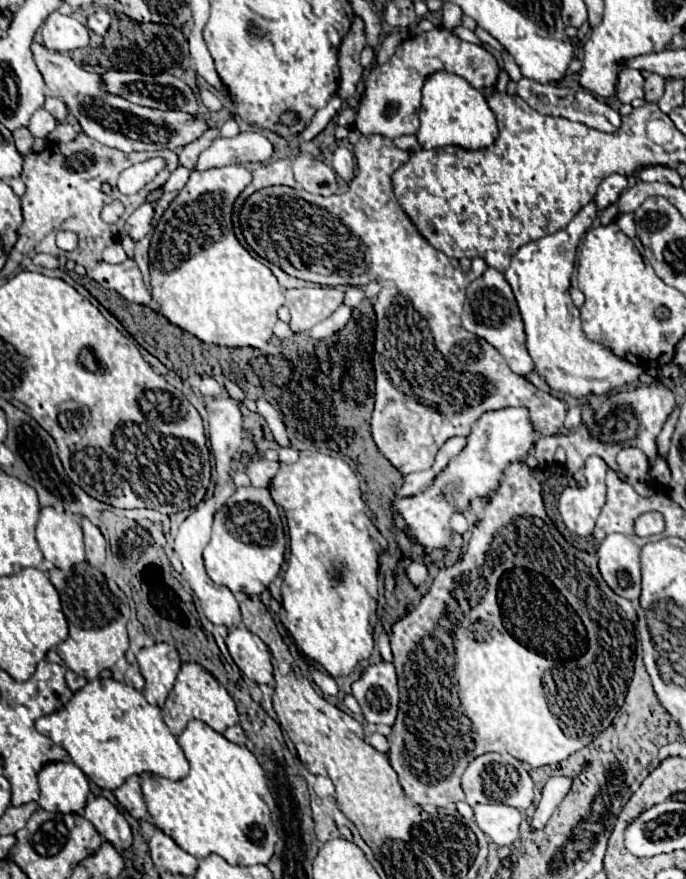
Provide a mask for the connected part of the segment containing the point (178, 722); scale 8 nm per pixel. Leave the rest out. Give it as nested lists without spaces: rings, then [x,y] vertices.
[[[182,663],[182,669],[180,669],[178,679],[176,679],[176,685],[170,692],[164,709],[160,709],[160,711],[162,711],[162,721],[166,723],[170,733],[176,737],[176,741],[177,736],[186,727],[186,723],[192,721],[192,719],[204,721],[206,725],[210,725],[218,733],[224,733],[228,727],[238,723],[238,711],[234,699],[228,695],[224,685],[218,683],[214,679],[214,675],[208,673],[198,663]]]

